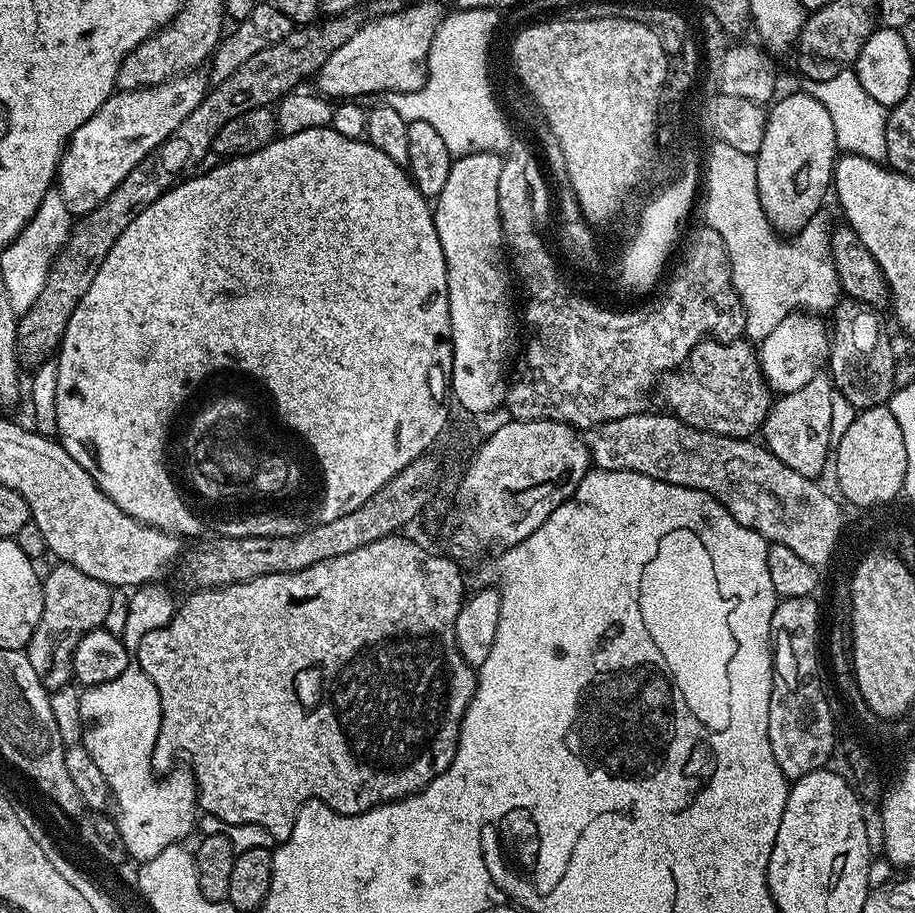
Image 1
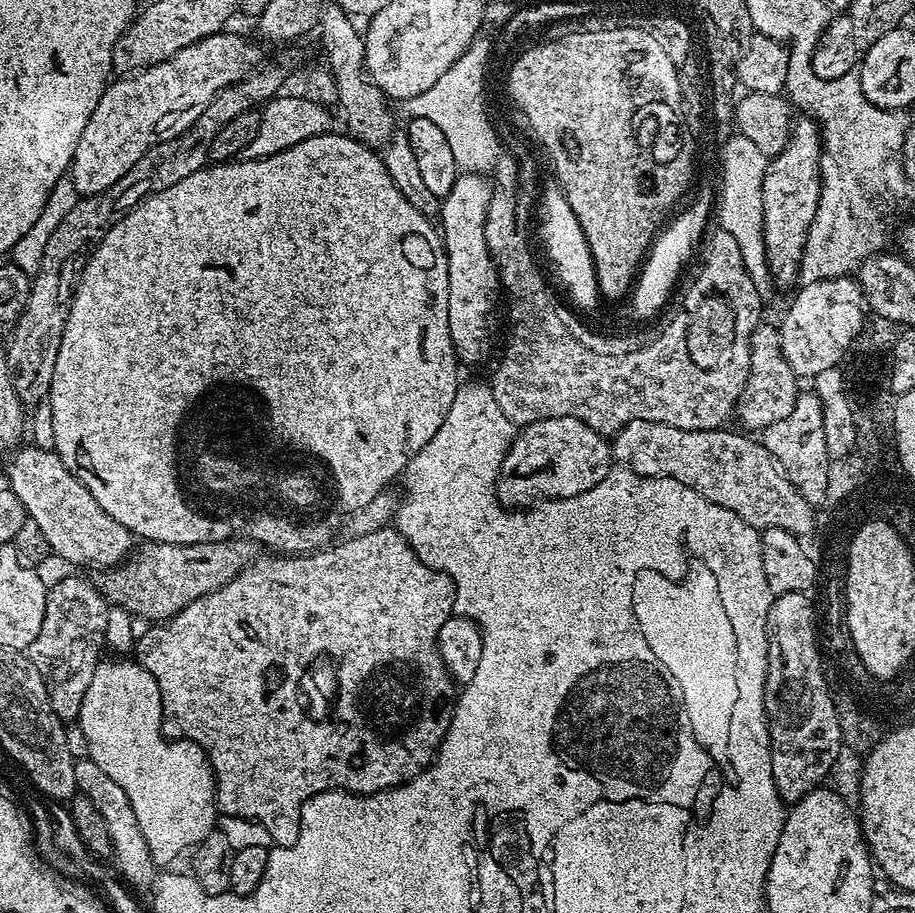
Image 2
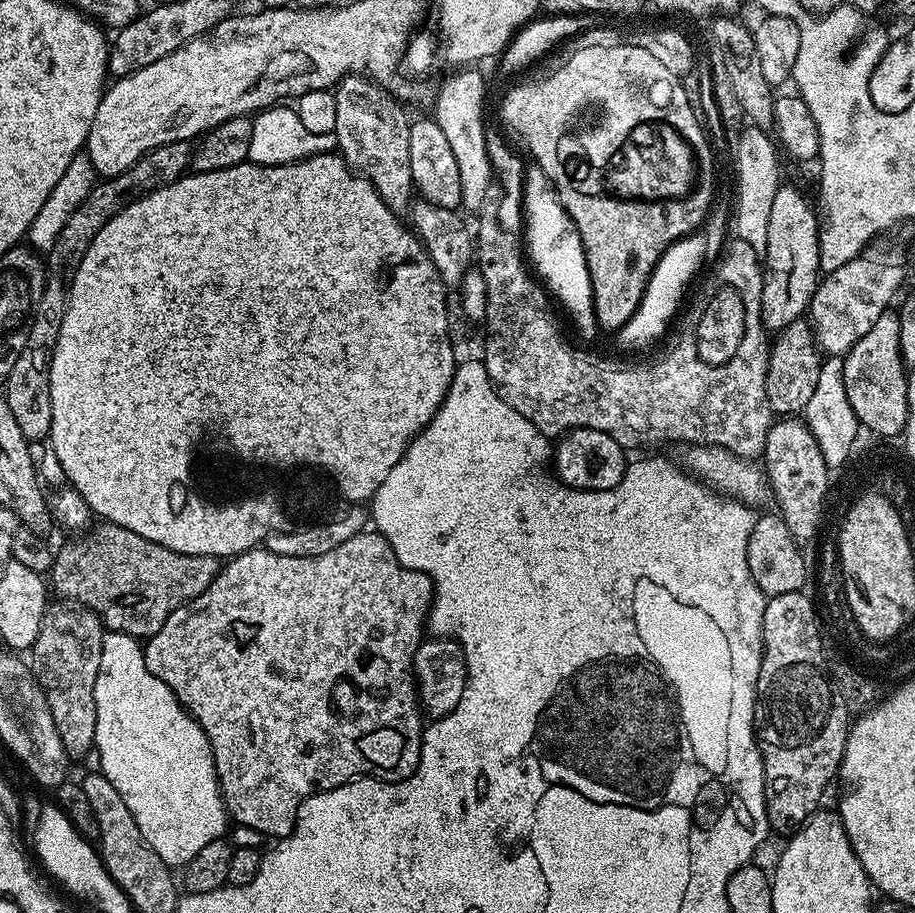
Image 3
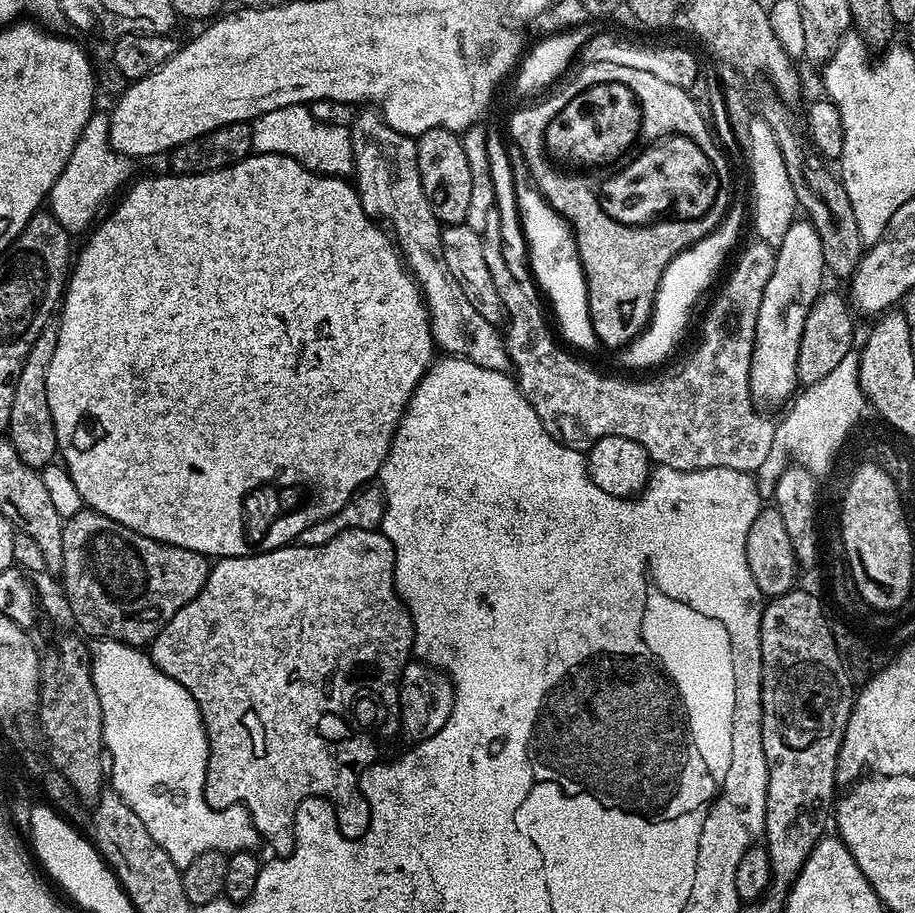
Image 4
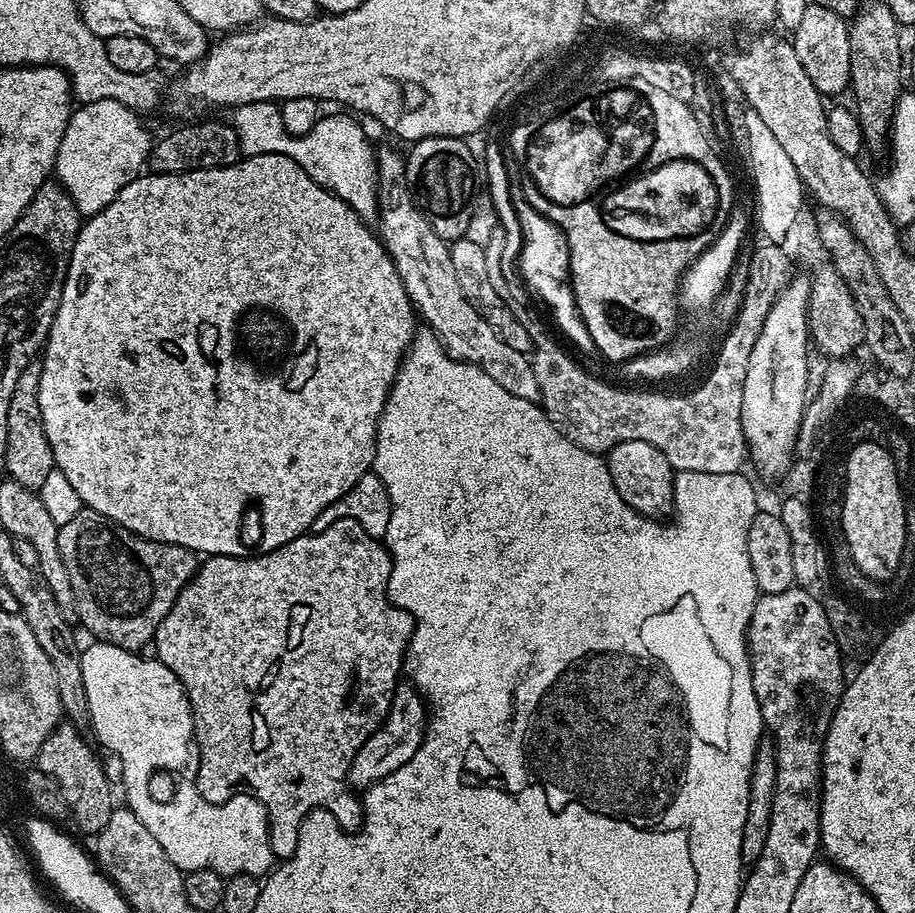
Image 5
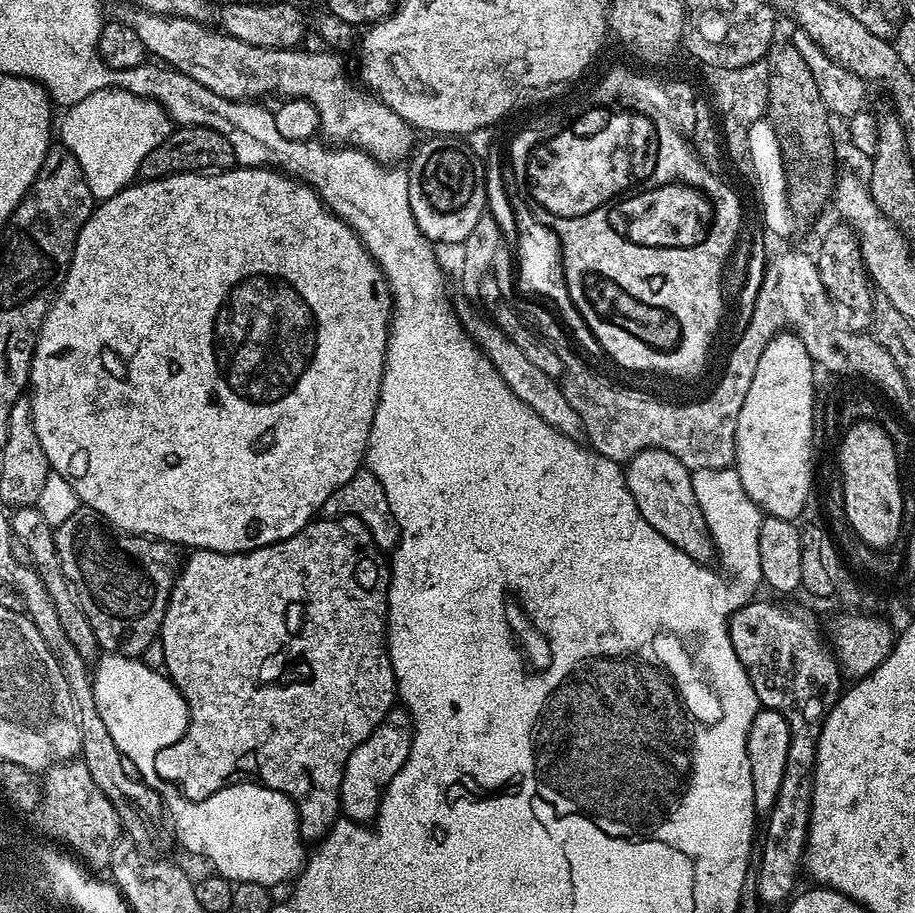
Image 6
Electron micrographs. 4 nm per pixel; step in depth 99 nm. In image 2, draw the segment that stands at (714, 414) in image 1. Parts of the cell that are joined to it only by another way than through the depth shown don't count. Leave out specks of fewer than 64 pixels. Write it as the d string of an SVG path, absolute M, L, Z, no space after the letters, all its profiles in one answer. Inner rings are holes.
M764 326L753 330L751 336L752 352L748 356L748 377L736 404L735 419L740 419L739 427L752 434L763 433L764 429L774 426L790 410L794 410L794 402L801 394L801 385L798 386L798 377L786 362L780 349L780 333L772 330L767 332Z

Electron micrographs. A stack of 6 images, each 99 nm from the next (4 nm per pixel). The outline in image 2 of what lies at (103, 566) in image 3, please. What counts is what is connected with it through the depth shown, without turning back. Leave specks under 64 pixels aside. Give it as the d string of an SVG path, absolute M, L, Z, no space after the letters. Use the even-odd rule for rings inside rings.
M229 538L209 544L144 542L123 564L101 571L94 583L111 607L126 610L134 618L163 622L177 616L183 608L190 606L190 602L198 602L198 598L226 586L226 582L234 579L241 570L249 568L257 556L257 545L247 538Z

